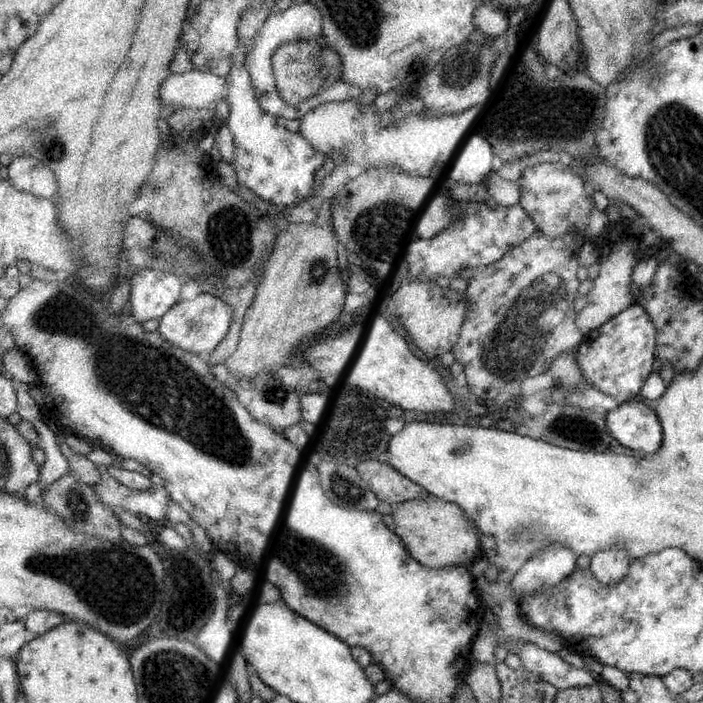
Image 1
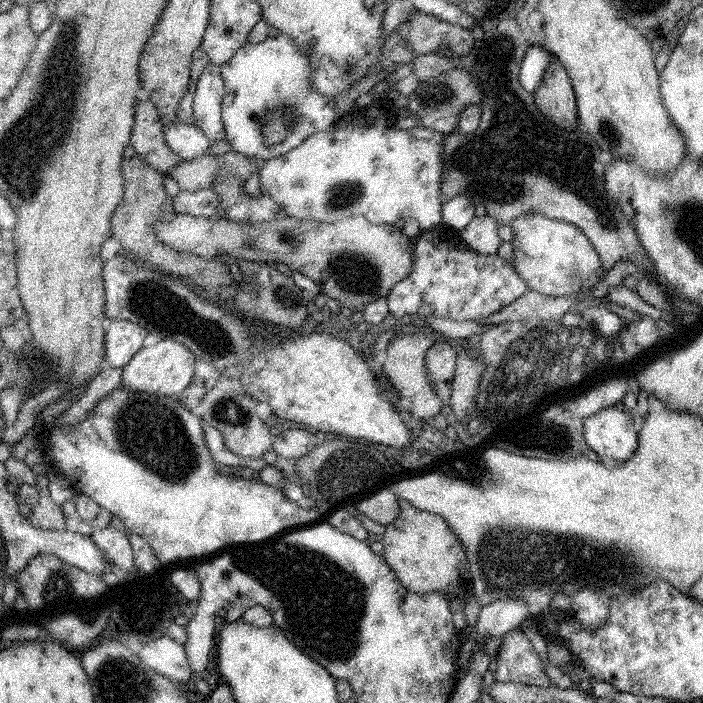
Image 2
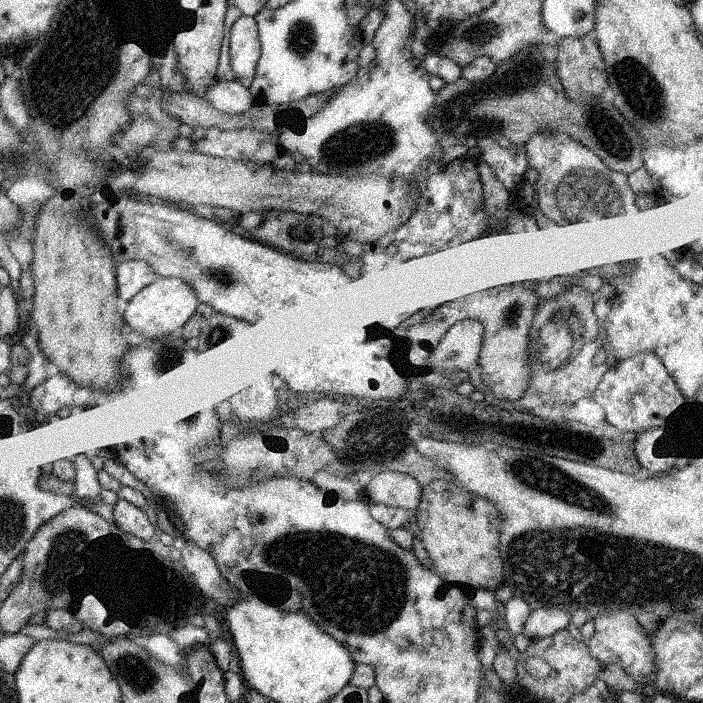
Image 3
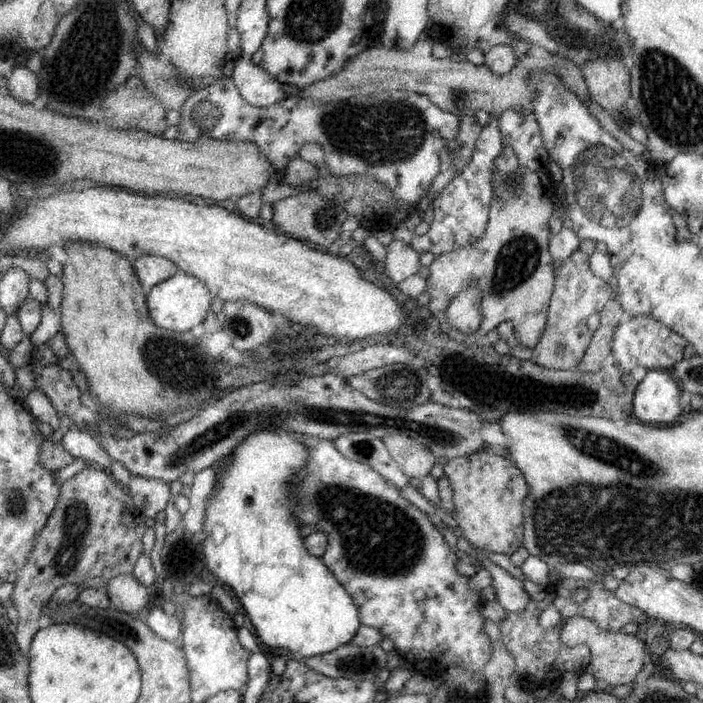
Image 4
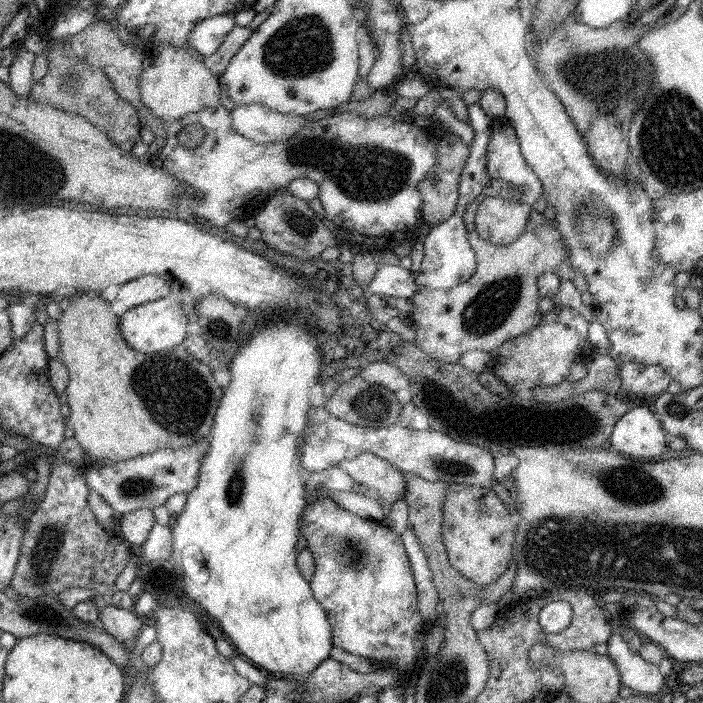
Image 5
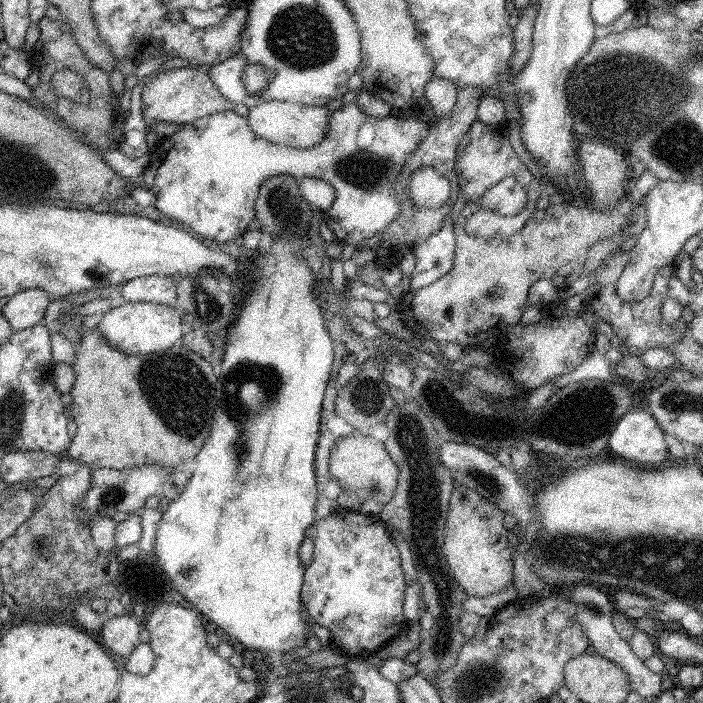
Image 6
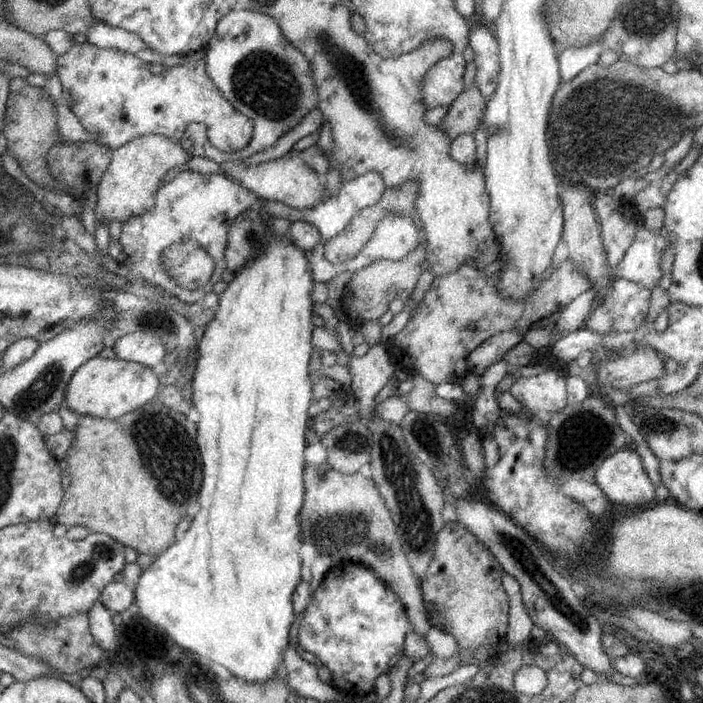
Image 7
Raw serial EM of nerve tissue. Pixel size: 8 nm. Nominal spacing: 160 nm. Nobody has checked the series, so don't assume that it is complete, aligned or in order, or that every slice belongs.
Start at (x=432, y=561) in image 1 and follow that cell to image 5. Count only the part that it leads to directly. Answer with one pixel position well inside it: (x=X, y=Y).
(x=477, y=530)

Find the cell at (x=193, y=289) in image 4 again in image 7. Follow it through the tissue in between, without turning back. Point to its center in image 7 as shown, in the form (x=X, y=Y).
(x=105, y=388)

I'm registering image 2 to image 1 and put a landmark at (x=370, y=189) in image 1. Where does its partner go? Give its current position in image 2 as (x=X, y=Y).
(x=334, y=225)

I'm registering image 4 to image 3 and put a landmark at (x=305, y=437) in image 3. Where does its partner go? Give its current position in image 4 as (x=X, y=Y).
(x=326, y=388)

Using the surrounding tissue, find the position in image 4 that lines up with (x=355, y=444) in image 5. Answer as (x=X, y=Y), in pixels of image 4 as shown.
(x=380, y=416)

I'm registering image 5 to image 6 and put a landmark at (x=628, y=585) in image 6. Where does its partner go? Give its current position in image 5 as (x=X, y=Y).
(x=629, y=579)

